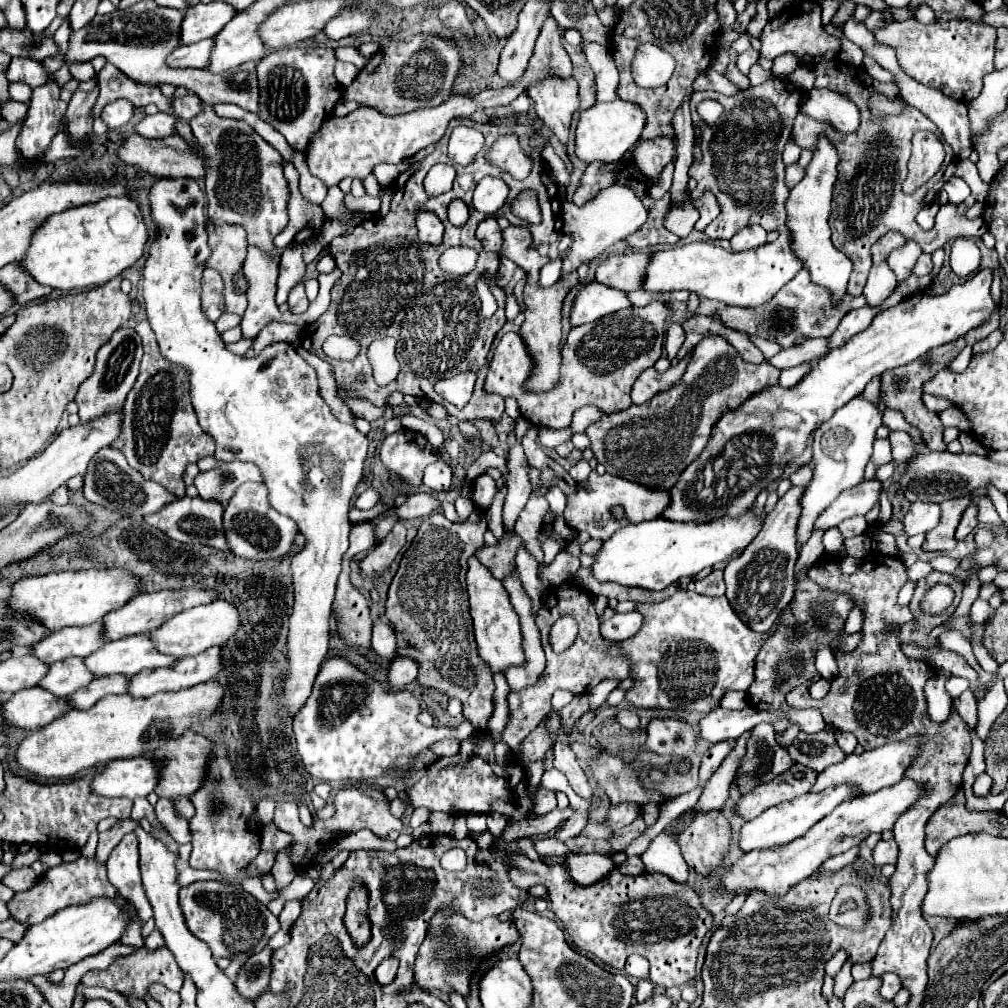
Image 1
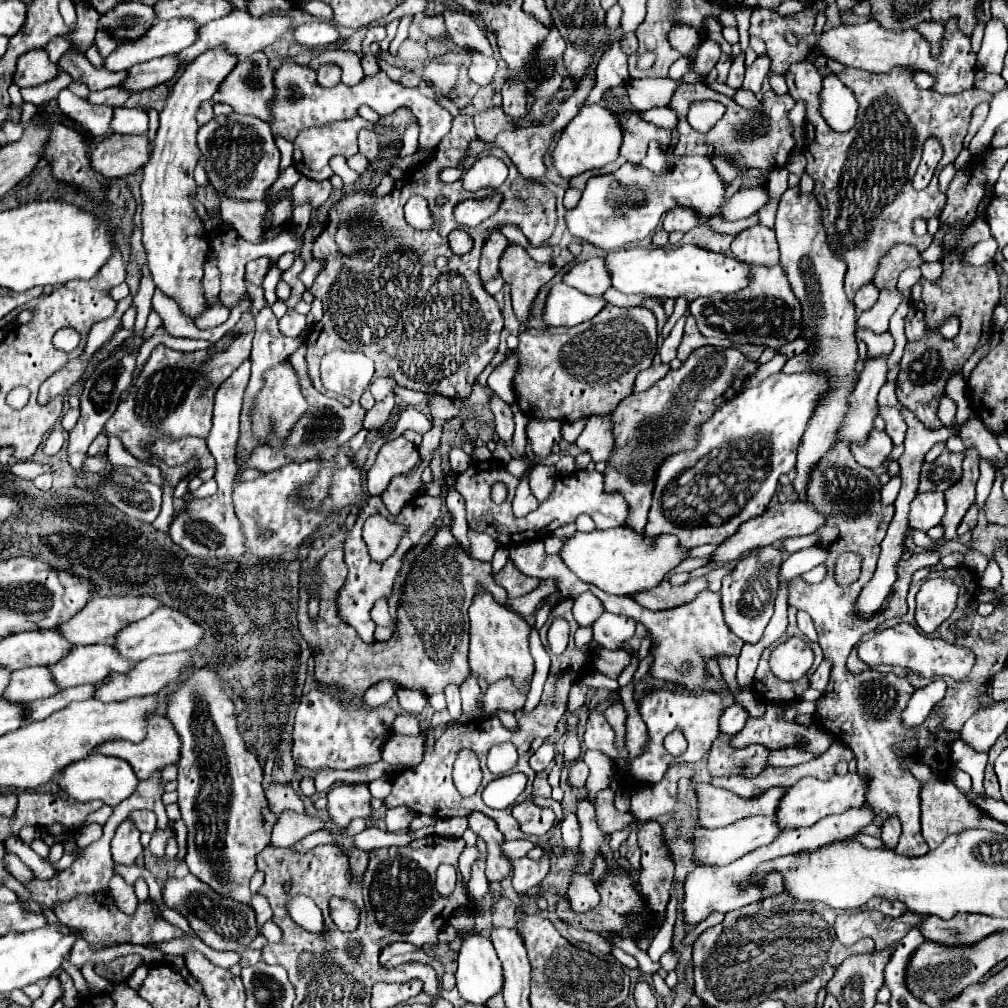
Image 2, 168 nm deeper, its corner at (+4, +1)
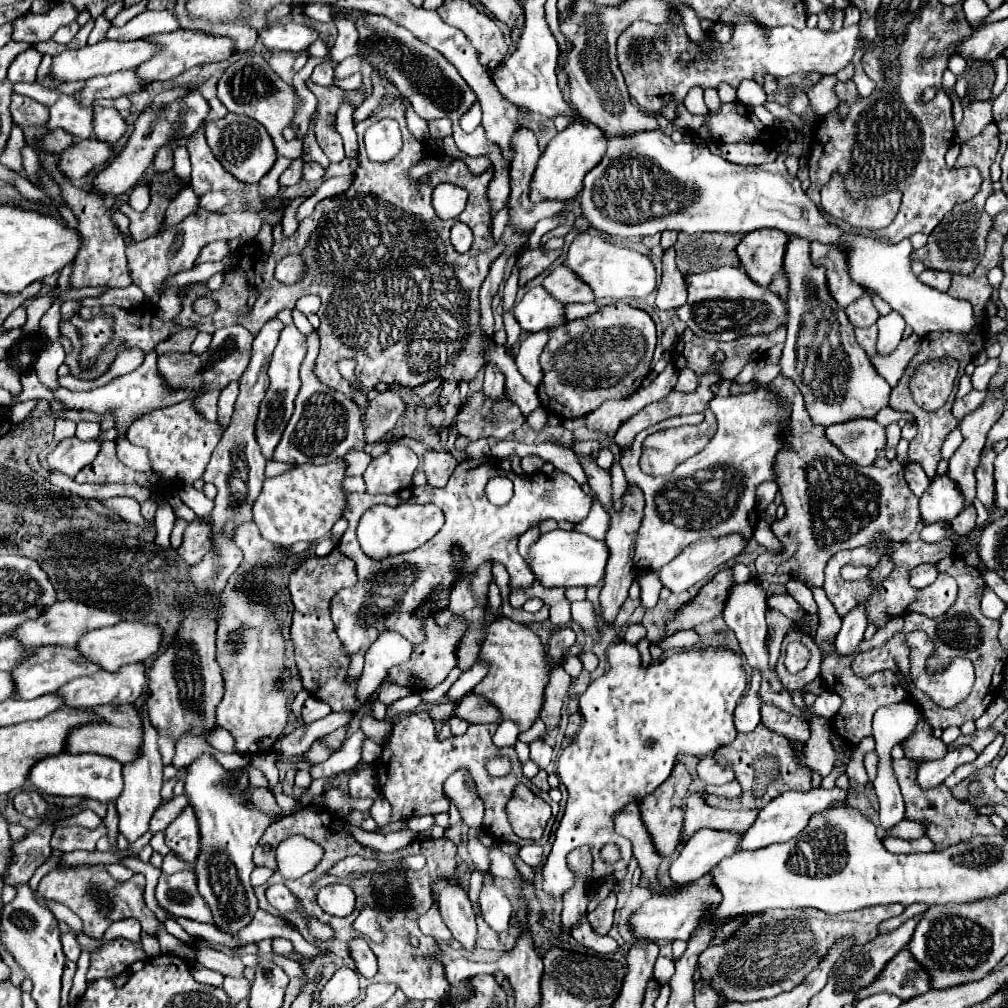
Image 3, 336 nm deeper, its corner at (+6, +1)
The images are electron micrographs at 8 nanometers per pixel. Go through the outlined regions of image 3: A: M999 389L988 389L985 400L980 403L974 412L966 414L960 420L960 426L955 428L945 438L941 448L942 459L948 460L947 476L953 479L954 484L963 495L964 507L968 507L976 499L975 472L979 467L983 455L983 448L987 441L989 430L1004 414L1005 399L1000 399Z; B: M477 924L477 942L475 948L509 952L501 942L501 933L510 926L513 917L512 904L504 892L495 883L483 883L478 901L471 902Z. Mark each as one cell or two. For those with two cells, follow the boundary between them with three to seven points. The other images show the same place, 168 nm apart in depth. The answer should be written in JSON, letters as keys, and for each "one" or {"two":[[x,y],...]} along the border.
{"A":{"two":[[958,427],[963,439],[948,461]]},"B":{"two":[[478,901],[481,917],[500,934]]}}

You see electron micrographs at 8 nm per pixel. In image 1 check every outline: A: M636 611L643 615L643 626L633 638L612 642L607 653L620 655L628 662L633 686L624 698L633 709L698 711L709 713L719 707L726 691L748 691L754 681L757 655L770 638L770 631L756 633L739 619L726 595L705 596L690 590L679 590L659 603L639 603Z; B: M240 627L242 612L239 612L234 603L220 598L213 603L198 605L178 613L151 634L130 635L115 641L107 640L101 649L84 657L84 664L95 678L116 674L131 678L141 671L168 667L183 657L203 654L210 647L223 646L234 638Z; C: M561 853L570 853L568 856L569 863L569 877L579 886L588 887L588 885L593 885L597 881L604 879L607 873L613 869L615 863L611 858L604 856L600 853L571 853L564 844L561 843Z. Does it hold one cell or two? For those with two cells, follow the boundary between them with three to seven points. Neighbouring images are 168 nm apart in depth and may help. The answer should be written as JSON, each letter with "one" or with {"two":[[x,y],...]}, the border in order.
{"A":"one","B":{"two":[[150,634],[154,646],[159,651],[172,654],[178,659]]},"C":"one"}

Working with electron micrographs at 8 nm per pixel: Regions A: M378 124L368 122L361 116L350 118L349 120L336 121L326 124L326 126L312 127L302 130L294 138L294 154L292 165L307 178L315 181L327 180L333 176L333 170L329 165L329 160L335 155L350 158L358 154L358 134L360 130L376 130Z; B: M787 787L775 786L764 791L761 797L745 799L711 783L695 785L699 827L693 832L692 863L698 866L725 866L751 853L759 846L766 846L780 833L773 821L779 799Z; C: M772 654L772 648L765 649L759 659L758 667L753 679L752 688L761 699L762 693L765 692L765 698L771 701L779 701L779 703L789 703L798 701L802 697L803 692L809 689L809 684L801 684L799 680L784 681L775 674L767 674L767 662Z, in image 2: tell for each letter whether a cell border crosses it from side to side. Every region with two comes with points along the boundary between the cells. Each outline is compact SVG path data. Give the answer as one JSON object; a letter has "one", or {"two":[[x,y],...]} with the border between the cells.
{"A":"one","B":{"two":[[772,816],[769,814],[767,816],[743,817],[722,827],[699,827]]},"C":"one"}

